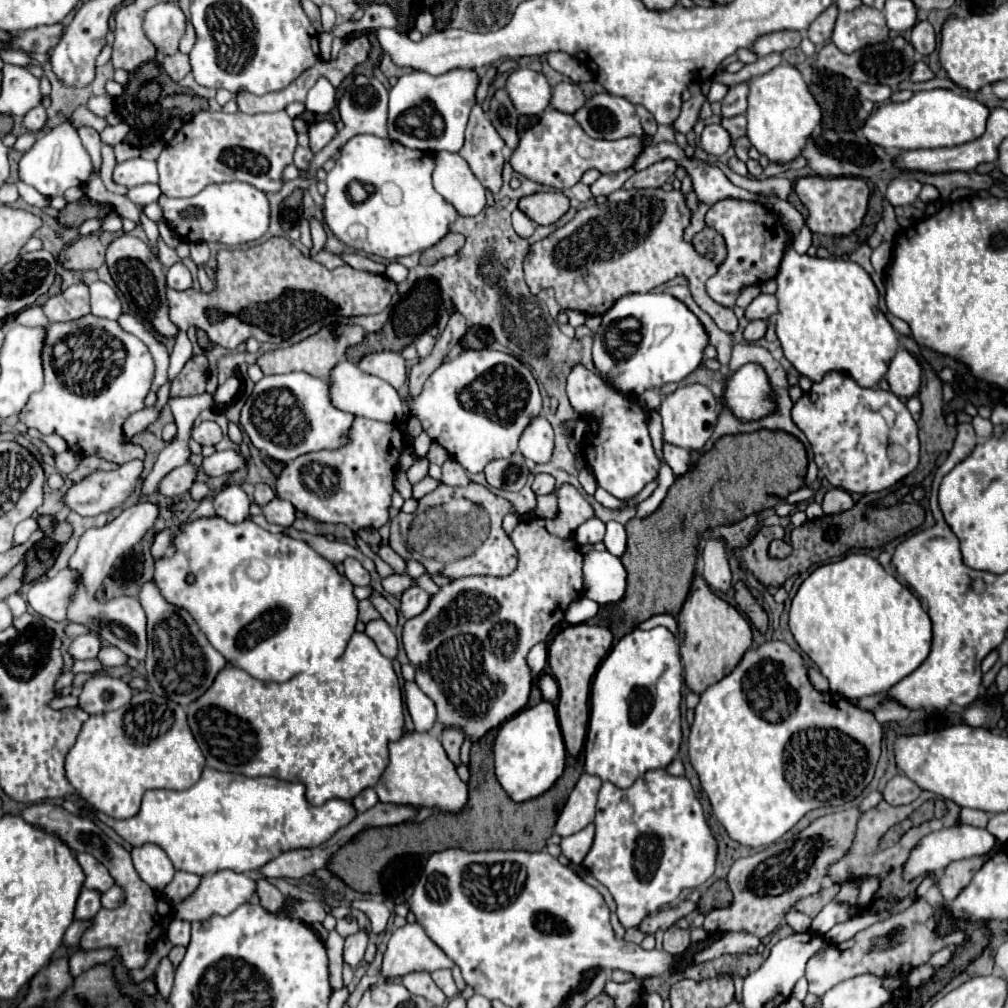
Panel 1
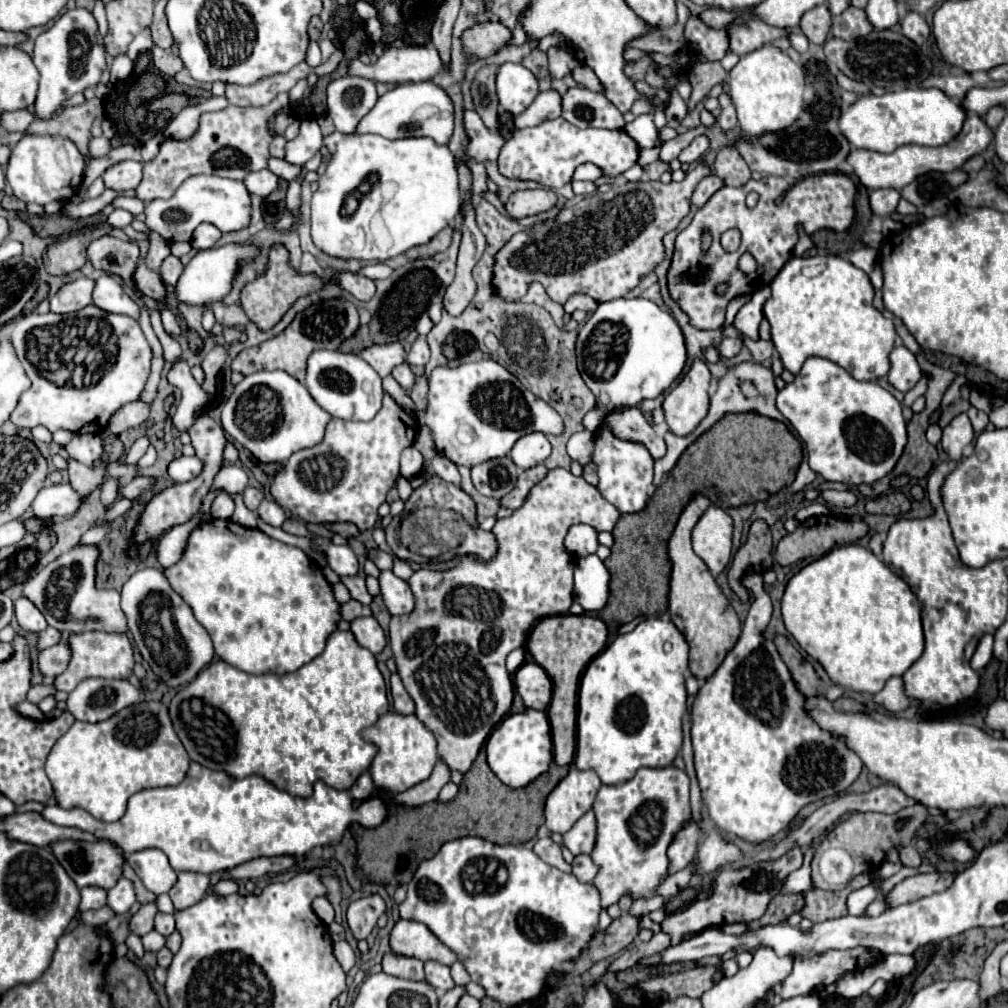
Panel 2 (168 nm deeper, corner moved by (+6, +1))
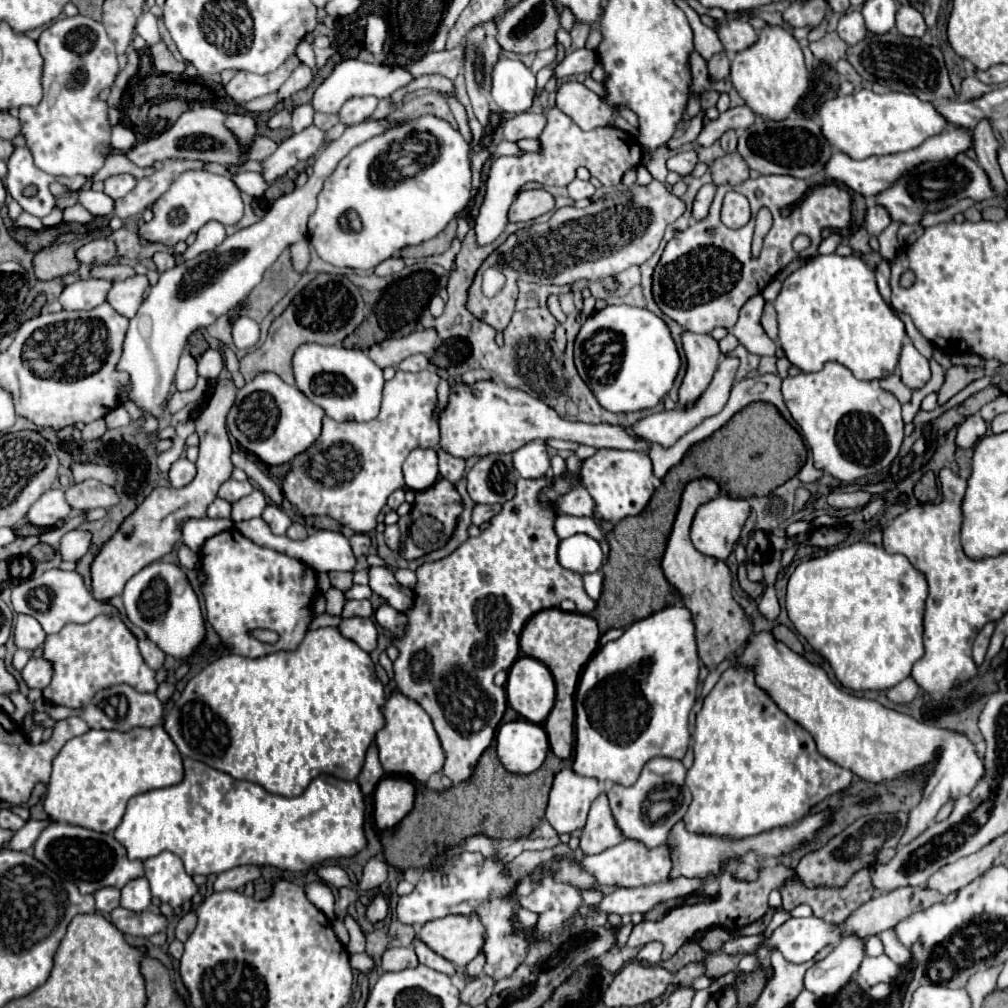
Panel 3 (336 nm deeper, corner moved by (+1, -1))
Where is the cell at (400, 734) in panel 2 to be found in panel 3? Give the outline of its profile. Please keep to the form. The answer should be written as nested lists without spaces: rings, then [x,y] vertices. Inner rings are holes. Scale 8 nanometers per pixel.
[[[393,692],[385,702],[383,714],[385,714],[387,724],[375,738],[383,770],[387,774],[411,778],[419,784],[425,784],[431,774],[441,772],[441,768],[445,764],[445,752],[441,748],[439,736],[431,724],[431,718],[427,716],[427,712],[413,700],[405,698],[403,694]]]

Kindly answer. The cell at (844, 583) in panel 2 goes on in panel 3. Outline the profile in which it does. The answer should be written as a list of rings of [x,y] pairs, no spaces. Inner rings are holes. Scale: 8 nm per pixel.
[[[855,542],[855,544],[849,544],[849,546],[839,546],[839,548],[831,550],[829,554],[825,554],[823,558],[813,558],[813,560],[807,560],[807,562],[799,564],[795,568],[795,572],[789,576],[785,608],[787,608],[789,620],[793,622],[795,630],[809,642],[809,646],[813,650],[817,650],[831,664],[831,668],[835,672],[835,678],[845,688],[849,688],[849,690],[887,690],[887,688],[899,684],[901,680],[905,680],[911,674],[913,664],[925,652],[925,648],[923,648],[923,612],[925,612],[925,600],[927,600],[927,582],[925,582],[925,576],[919,570],[915,570],[905,556],[901,556],[901,554],[889,554],[883,548],[879,548],[875,544],[869,544],[869,542]]]

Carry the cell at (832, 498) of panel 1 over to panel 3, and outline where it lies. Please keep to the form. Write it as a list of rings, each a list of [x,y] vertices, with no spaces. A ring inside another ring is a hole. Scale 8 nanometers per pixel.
[[[857,490],[857,492],[849,492],[849,494],[829,494],[827,502],[829,502],[829,506],[833,506],[837,510],[841,510],[841,508],[855,510],[855,508],[863,508],[869,502],[869,498],[871,498],[869,492]]]

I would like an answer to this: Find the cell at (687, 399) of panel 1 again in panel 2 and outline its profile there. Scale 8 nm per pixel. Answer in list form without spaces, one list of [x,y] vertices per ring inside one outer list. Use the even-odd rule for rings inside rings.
[[[696,358],[688,374],[672,388],[664,398],[666,424],[676,436],[690,434],[704,414],[708,414],[708,388],[710,388],[710,370],[704,360]]]

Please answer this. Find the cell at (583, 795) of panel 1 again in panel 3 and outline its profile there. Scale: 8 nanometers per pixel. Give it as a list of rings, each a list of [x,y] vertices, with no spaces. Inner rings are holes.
[[[563,768],[553,782],[549,794],[547,822],[557,834],[571,834],[585,826],[591,802],[603,792],[603,784],[595,778],[579,776],[573,768]]]

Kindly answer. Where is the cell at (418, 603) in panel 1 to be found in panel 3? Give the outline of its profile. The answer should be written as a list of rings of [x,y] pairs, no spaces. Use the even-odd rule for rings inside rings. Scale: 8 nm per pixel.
[[[369,568],[369,586],[375,594],[379,594],[389,606],[399,612],[407,612],[413,608],[413,590],[401,586],[393,572],[387,568]]]

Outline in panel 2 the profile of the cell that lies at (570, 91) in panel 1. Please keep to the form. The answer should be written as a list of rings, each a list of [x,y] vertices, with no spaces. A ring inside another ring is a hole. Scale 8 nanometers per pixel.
[[[546,90],[546,92],[540,92],[536,96],[536,100],[518,116],[514,116],[514,128],[520,130],[520,128],[530,128],[530,126],[536,126],[544,120],[552,120],[552,118],[558,118],[562,112],[562,106],[560,106],[560,94],[556,90]]]

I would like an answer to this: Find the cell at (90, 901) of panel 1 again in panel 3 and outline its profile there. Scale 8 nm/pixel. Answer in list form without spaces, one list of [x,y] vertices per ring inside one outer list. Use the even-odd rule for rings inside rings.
[[[101,888],[95,894],[95,908],[97,912],[111,912],[119,906],[119,890],[117,888]]]

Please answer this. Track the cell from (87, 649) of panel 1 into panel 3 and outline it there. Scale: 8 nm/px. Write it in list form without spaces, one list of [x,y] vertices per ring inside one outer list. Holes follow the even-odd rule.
[[[35,654],[23,668],[23,678],[29,688],[45,688],[53,676],[53,664],[41,660],[41,654]]]

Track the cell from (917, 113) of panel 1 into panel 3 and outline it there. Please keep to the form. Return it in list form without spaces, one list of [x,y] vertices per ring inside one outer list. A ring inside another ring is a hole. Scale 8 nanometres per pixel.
[[[855,90],[849,96],[839,94],[833,100],[827,100],[819,112],[823,120],[823,134],[835,146],[841,148],[855,160],[863,160],[877,154],[897,154],[911,148],[917,148],[927,138],[941,134],[949,122],[937,112],[931,102],[917,100],[913,94],[887,92],[875,94],[871,90]]]

